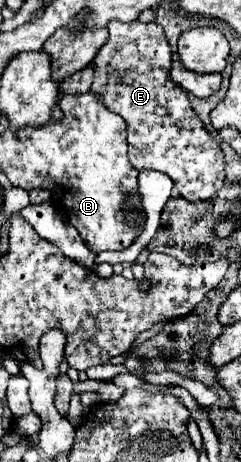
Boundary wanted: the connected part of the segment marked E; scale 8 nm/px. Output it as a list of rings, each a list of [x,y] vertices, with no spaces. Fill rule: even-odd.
[[[114,20],[108,30],[110,40],[94,60],[92,90],[108,110],[126,120],[132,166],[168,174],[180,196],[190,202],[212,198],[224,184],[224,152],[192,110],[188,94],[168,76],[172,52],[164,30],[156,22],[144,24],[138,20],[128,24]]]

